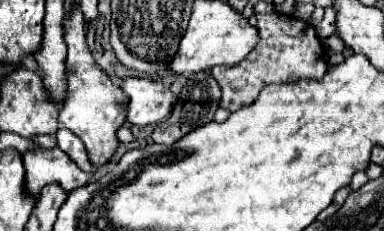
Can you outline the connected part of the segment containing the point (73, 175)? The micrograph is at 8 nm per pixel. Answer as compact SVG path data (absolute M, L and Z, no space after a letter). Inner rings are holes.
M37 148L35 152L27 152L23 154L23 164L27 170L27 190L31 190L31 194L41 192L41 188L51 182L57 182L71 192L79 186L85 186L97 172L97 166L93 166L89 172L81 170L59 148Z

